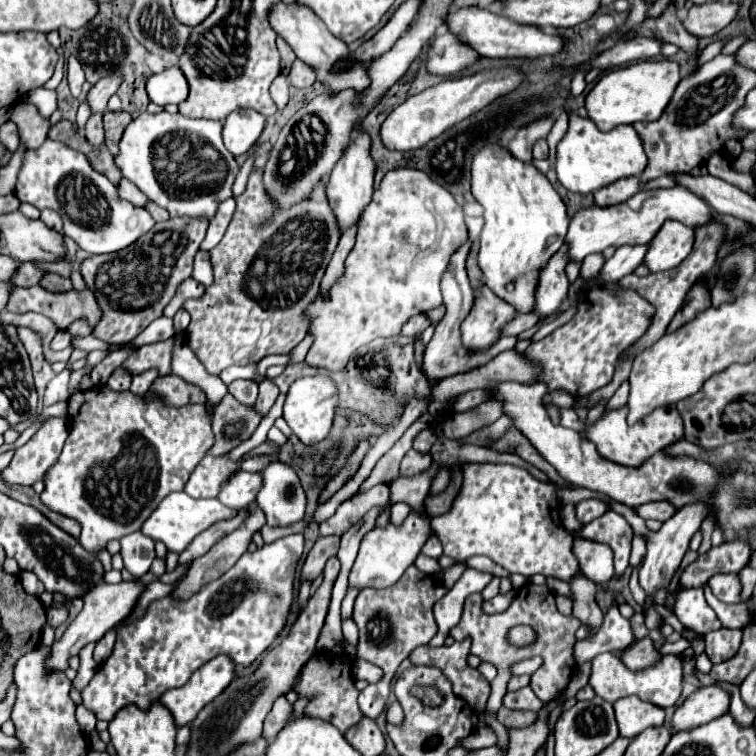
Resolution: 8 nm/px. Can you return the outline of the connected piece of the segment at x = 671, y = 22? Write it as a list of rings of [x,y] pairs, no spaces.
[[[671,4],[661,18],[655,20],[657,22],[657,32],[655,36],[661,36],[665,42],[671,42],[675,46],[679,46],[689,58],[687,58],[687,66],[685,66],[685,74],[691,76],[699,70],[699,64],[697,64],[697,58],[699,58],[699,52],[697,52],[697,46],[699,46],[699,38],[695,38],[693,34],[689,34],[683,24],[679,22],[679,18],[675,16],[675,6]]]

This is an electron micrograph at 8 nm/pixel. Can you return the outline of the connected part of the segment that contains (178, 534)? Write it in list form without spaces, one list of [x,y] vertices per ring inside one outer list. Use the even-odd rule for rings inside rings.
[[[173,492],[169,494],[159,506],[157,510],[147,518],[147,522],[143,524],[141,532],[145,532],[147,536],[151,536],[153,540],[161,540],[169,550],[173,552],[183,552],[187,548],[187,544],[201,534],[203,530],[207,530],[209,526],[221,522],[221,520],[229,520],[233,516],[237,516],[239,510],[231,510],[227,506],[223,506],[219,500],[193,500],[191,496],[187,496],[185,492]]]

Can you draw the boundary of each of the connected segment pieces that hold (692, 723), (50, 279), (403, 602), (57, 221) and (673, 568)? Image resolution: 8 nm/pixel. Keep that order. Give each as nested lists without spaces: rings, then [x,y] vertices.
[[[705,686],[695,690],[681,706],[675,708],[671,728],[687,732],[689,728],[707,724],[725,712],[729,712],[729,694],[719,686]]]
[[[53,272],[43,276],[41,286],[43,286],[43,288],[49,288],[49,290],[53,290],[53,292],[67,292],[69,288],[73,288],[73,284],[71,284],[69,278],[63,278],[63,276],[53,274]]]
[[[409,566],[401,580],[391,588],[363,588],[355,600],[353,620],[359,628],[359,648],[357,656],[379,666],[383,670],[383,678],[377,684],[367,686],[359,694],[359,708],[367,718],[377,718],[387,704],[391,692],[391,680],[399,668],[399,664],[419,646],[427,644],[437,634],[437,622],[433,618],[433,604],[447,594],[443,582],[419,572],[415,566]]]
[[[43,210],[41,220],[47,224],[47,228],[51,228],[55,232],[63,232],[63,220],[55,210]]]
[[[571,486],[571,488],[557,488],[557,496],[559,496],[561,504],[569,504],[569,502],[577,504],[577,502],[581,502],[581,500],[585,500],[585,498],[601,498],[601,500],[609,502],[615,512],[619,512],[621,516],[625,516],[625,520],[629,520],[629,524],[633,526],[635,534],[641,534],[641,536],[647,538],[647,554],[645,554],[643,566],[641,566],[641,570],[639,570],[639,584],[641,584],[641,588],[645,590],[645,594],[651,596],[653,604],[667,606],[667,596],[669,596],[669,590],[667,590],[667,588],[669,588],[669,582],[671,582],[671,578],[675,576],[675,572],[679,570],[679,564],[681,564],[681,560],[683,560],[683,556],[685,556],[685,552],[687,552],[687,548],[689,548],[691,536],[701,528],[701,522],[703,522],[703,518],[705,518],[705,514],[707,514],[707,506],[705,506],[705,504],[691,504],[691,506],[687,504],[687,508],[677,510],[677,512],[661,526],[661,530],[651,532],[651,530],[645,528],[645,522],[637,516],[637,512],[635,512],[633,508],[629,508],[629,506],[625,506],[625,504],[619,504],[619,502],[607,498],[607,496],[599,496],[597,492],[589,492],[589,490],[585,490],[585,488]]]

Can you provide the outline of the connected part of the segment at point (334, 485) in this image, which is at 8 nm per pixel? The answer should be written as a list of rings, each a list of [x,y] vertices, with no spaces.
[[[363,440],[363,442],[359,442],[359,446],[357,446],[357,450],[353,452],[353,456],[349,458],[349,462],[347,462],[347,466],[345,468],[341,468],[337,474],[331,474],[331,480],[329,480],[329,484],[327,484],[327,488],[321,492],[321,498],[319,498],[319,504],[323,504],[327,498],[331,498],[355,472],[357,472],[357,468],[359,468],[359,464],[361,464],[361,460],[363,460],[363,456],[367,454],[367,450],[369,450],[369,442],[367,440]]]

